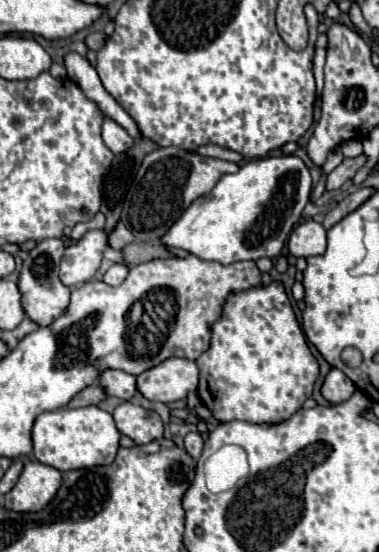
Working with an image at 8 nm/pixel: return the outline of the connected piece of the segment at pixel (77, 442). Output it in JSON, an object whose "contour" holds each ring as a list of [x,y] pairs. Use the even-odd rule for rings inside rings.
{"contour":[[[96,405],[80,407],[80,409],[56,409],[42,413],[32,427],[32,443],[34,443],[34,457],[58,471],[70,469],[86,469],[96,465],[108,465],[114,461],[118,451],[120,433],[114,425],[110,413],[102,411]]]}

